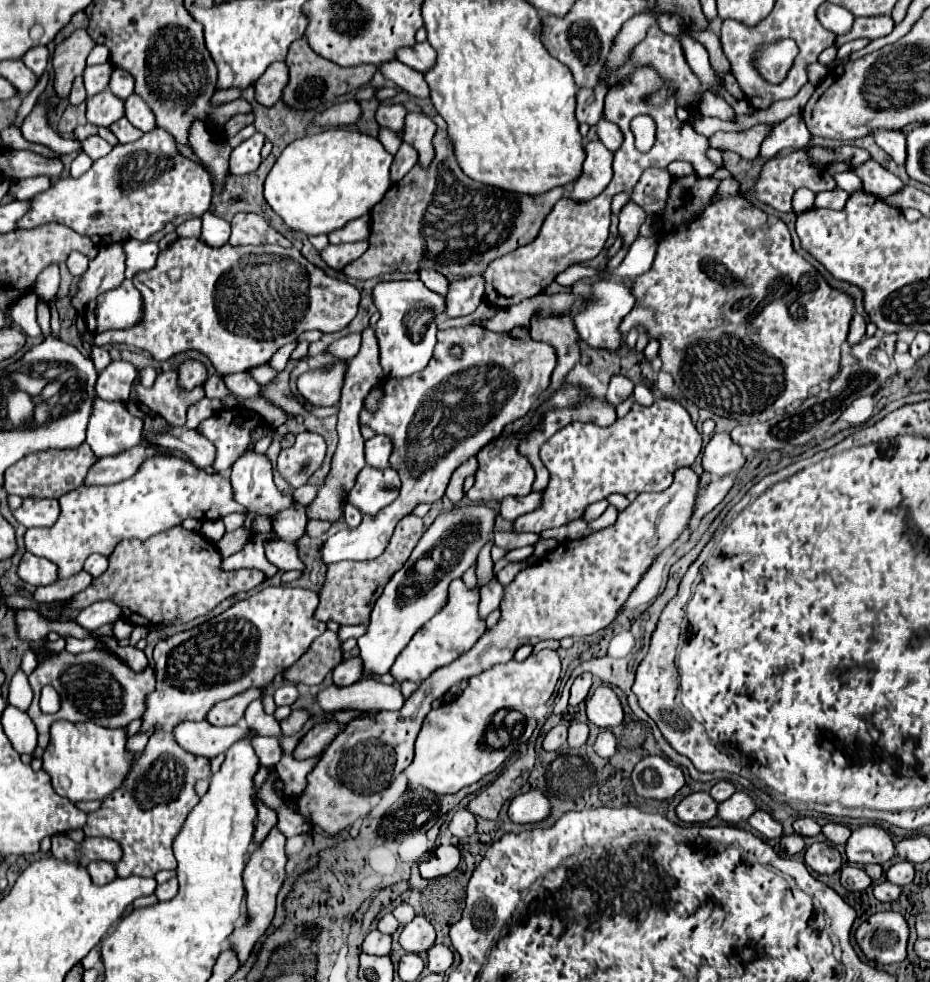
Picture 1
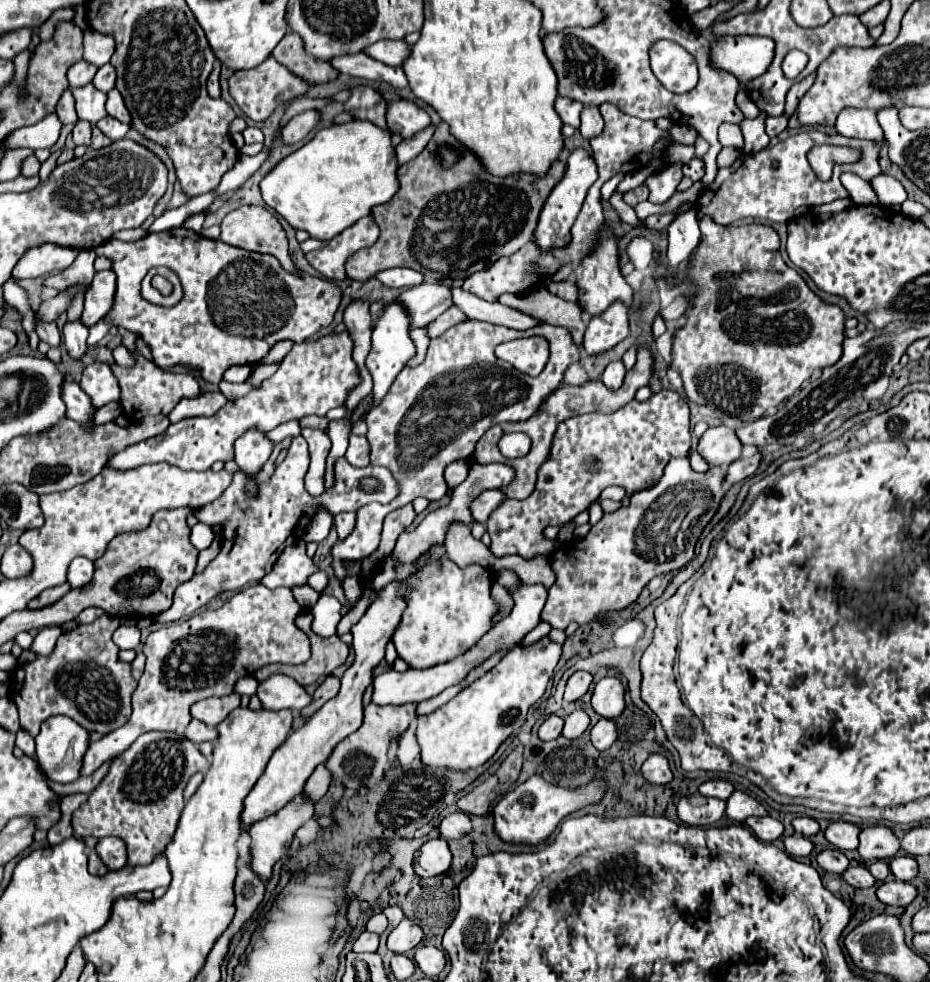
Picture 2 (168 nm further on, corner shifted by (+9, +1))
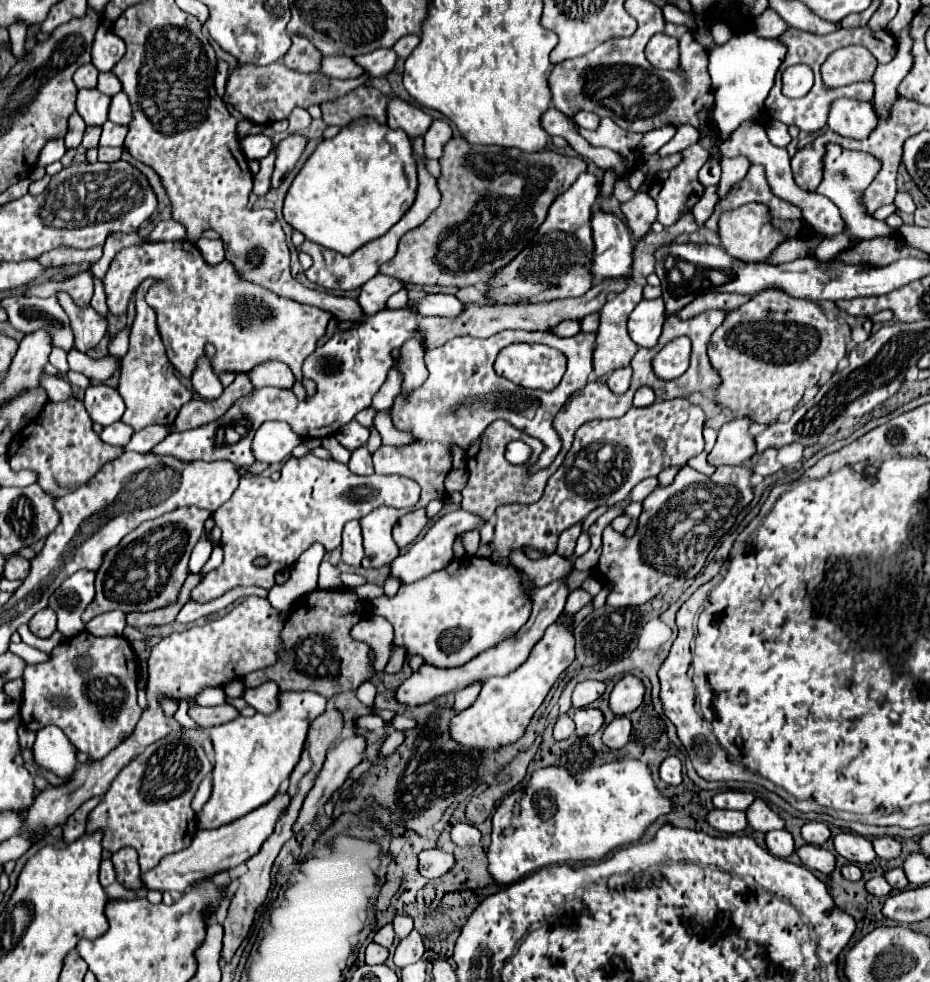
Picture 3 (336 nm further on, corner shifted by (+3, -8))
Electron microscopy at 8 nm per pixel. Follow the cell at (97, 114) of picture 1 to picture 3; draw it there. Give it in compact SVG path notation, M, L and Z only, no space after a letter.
M79 89L77 91L77 113L87 125L101 125L107 121L109 95L103 95L97 89Z

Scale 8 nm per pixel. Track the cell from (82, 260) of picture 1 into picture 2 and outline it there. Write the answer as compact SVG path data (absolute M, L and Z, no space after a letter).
M45 244L33 250L27 250L23 258L13 268L15 278L35 278L47 272L61 272L73 264L79 250Z

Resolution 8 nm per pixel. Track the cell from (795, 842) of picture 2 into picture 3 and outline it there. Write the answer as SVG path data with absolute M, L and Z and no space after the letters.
M803 845L801 849L797 849L797 855L803 861L803 865L807 865L809 869L821 871L825 875L833 873L833 869L835 869L835 855L829 853L829 851L825 851L823 847Z

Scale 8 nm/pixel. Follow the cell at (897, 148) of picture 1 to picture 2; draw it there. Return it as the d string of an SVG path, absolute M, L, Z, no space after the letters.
M845 108L835 122L835 130L849 138L885 142L885 134L877 122L877 112L869 108Z

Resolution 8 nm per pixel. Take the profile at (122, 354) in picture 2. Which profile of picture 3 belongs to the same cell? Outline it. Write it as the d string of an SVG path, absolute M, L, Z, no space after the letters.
M123 327L115 337L111 337L111 341L109 341L109 353L123 357L127 353L127 347L129 347L127 337L129 337L129 327Z

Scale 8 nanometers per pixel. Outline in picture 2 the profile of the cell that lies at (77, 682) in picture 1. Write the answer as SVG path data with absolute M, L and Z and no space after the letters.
M103 614L93 624L79 624L75 630L59 636L55 650L35 662L21 664L11 678L9 696L19 708L21 728L35 738L39 726L57 714L65 714L79 722L89 732L109 734L121 728L131 716L131 694L137 680L131 674L131 664L117 658L117 644L111 640L119 620Z

